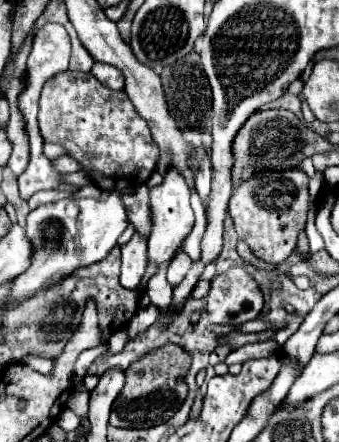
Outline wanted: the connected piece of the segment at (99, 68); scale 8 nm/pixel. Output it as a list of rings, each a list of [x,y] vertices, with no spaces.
[[[95,62],[91,72],[93,72],[93,76],[95,76],[101,84],[105,84],[107,88],[111,88],[111,90],[123,90],[125,78],[123,78],[121,70],[117,70],[115,66],[103,64],[103,62]]]

